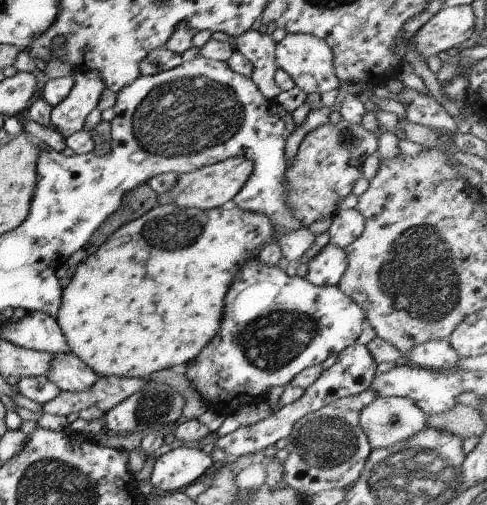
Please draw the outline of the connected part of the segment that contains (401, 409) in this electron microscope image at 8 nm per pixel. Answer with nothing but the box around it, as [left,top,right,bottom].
[360,397,429,450]

